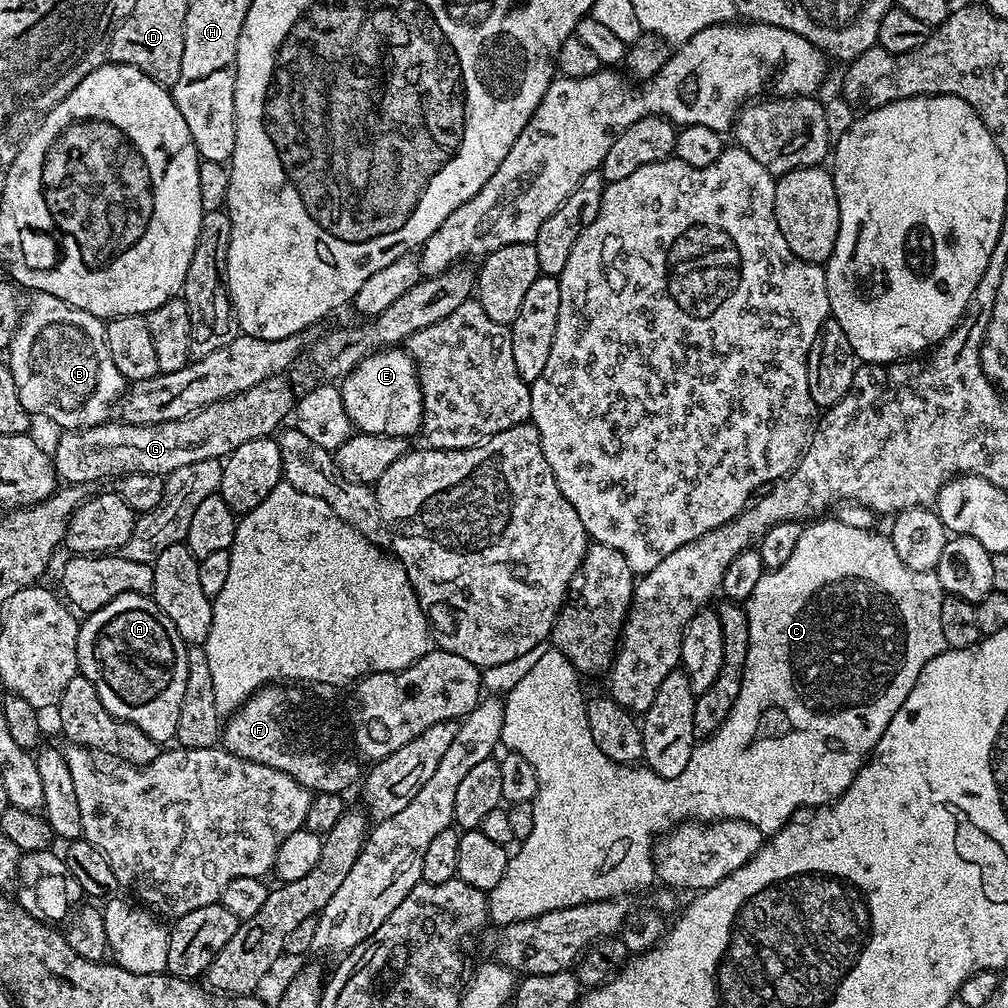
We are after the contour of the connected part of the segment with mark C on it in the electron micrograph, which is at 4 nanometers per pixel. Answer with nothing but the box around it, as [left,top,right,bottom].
[486,518,946,925]

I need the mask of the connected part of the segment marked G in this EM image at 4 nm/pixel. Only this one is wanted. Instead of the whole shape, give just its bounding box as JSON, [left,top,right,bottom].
[52,375,296,486]

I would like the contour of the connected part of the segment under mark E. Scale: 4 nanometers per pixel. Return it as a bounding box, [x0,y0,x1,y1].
[339,346,424,438]

